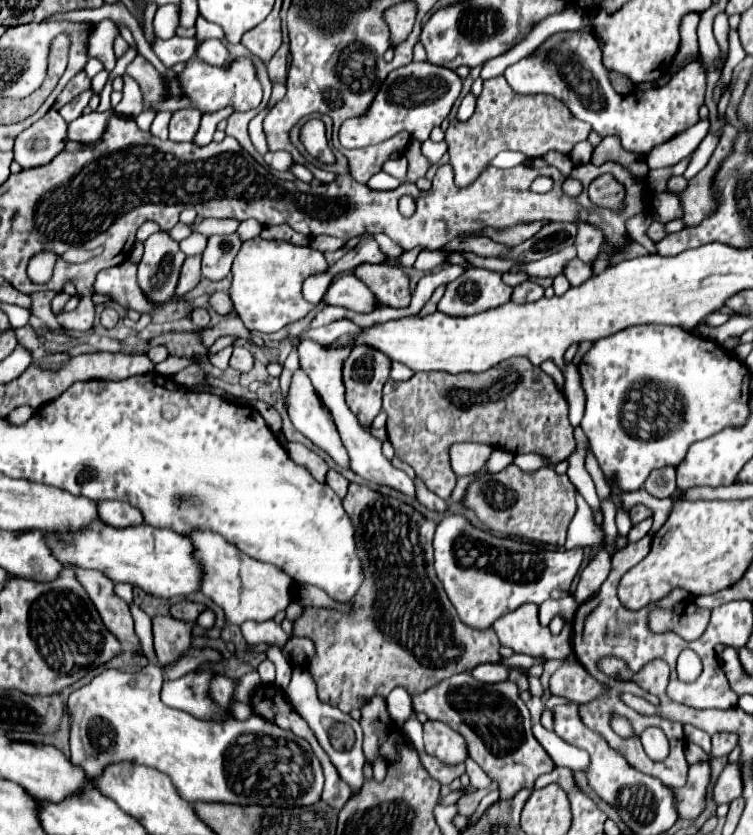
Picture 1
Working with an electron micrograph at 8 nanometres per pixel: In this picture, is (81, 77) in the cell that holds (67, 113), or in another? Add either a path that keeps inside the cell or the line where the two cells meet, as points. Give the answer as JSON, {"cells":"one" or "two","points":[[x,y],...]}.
{"cells":"two","points":[[58,110],[69,103],[69,101],[72,101],[77,95],[91,88]]}

